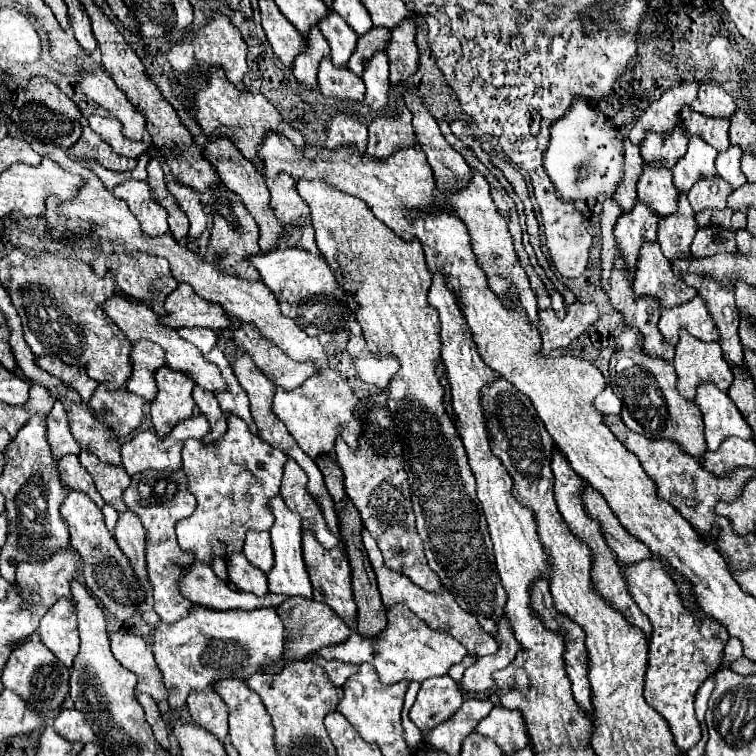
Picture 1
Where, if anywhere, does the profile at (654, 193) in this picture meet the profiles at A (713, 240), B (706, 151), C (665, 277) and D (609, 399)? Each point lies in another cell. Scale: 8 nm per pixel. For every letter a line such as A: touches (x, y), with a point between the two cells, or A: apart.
A: apart
B: touches (673, 181)
C: apart
D: apart

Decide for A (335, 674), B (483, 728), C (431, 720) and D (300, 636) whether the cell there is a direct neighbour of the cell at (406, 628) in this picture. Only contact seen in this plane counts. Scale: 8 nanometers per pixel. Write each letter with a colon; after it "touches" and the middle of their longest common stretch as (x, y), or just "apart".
A: touches (339, 661)
B: apart
C: touches (434, 676)
D: touches (331, 644)

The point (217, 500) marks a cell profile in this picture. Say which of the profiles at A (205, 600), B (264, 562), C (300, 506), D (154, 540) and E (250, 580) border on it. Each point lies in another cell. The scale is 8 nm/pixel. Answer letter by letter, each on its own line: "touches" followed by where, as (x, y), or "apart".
A: touches (203, 561)
B: touches (245, 535)
C: touches (282, 475)
D: touches (186, 517)
E: touches (234, 553)

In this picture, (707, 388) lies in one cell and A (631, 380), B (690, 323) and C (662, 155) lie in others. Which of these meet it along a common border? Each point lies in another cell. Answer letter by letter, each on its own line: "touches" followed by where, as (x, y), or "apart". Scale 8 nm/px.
A: touches (702, 424)
B: apart
C: apart

